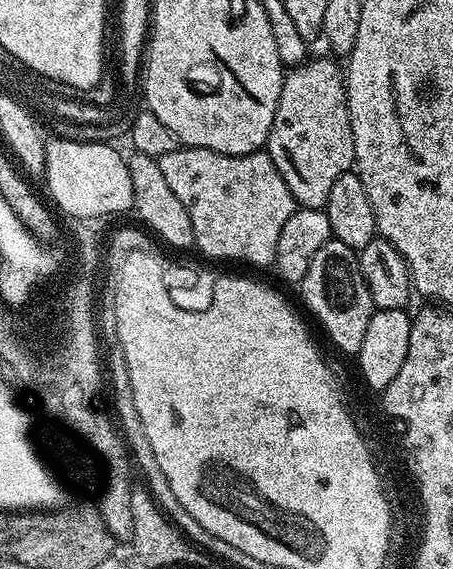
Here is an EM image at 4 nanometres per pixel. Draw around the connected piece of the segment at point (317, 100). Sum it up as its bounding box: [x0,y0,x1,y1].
[265,57,355,210]

